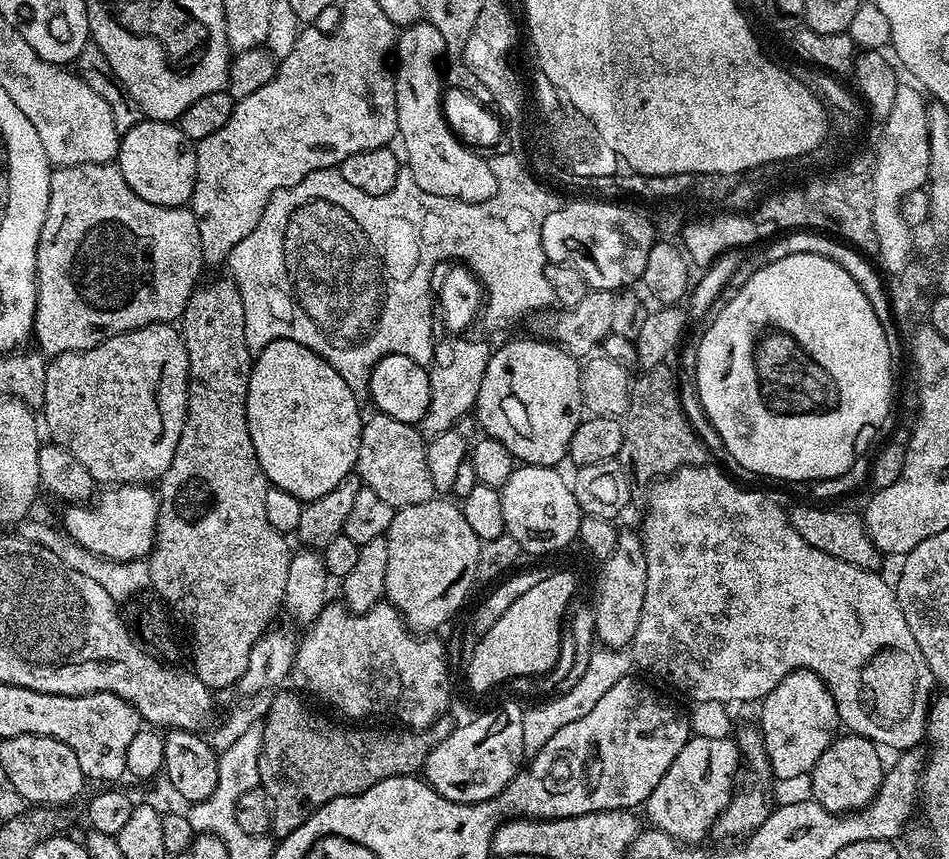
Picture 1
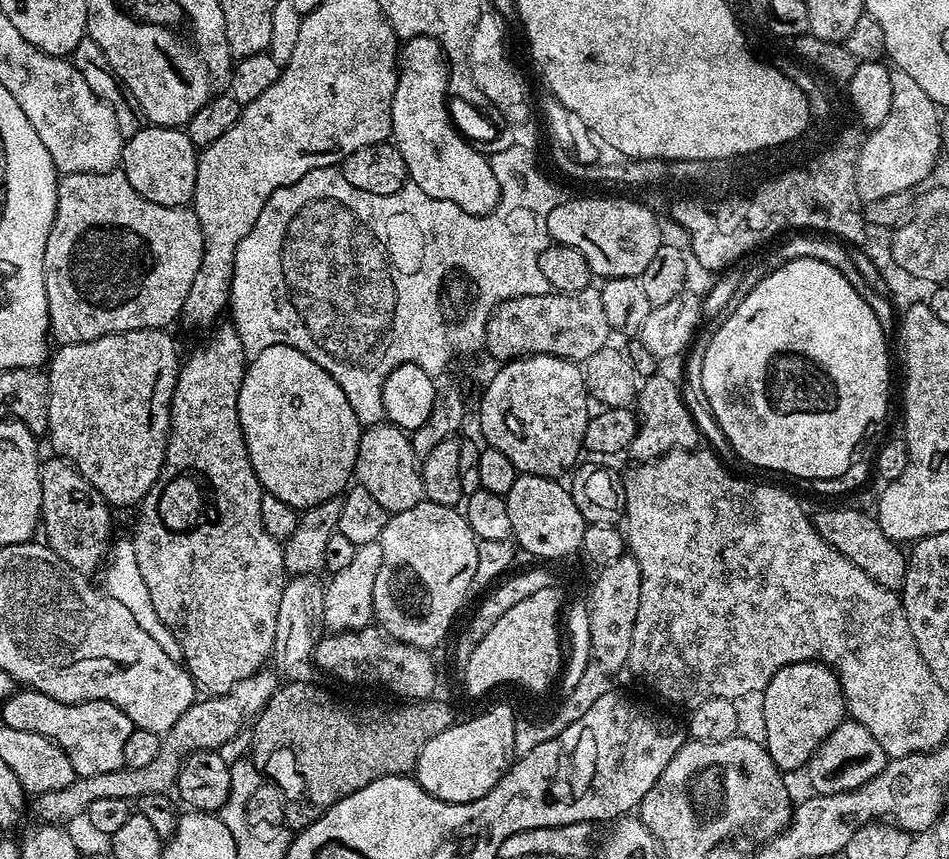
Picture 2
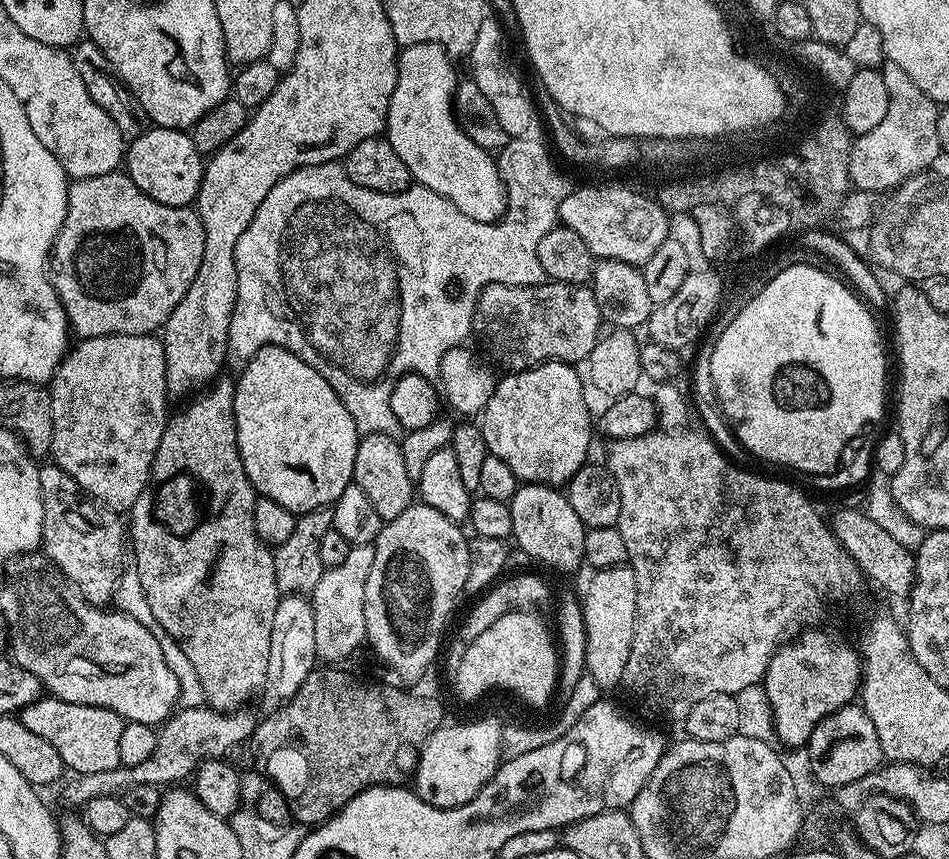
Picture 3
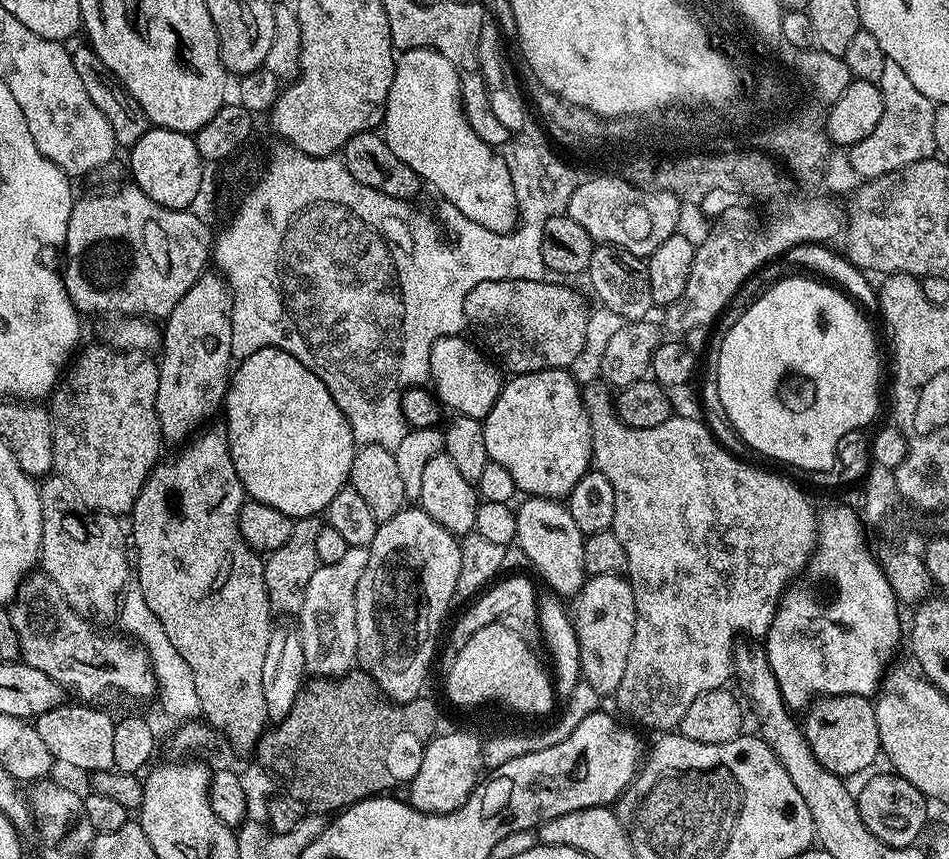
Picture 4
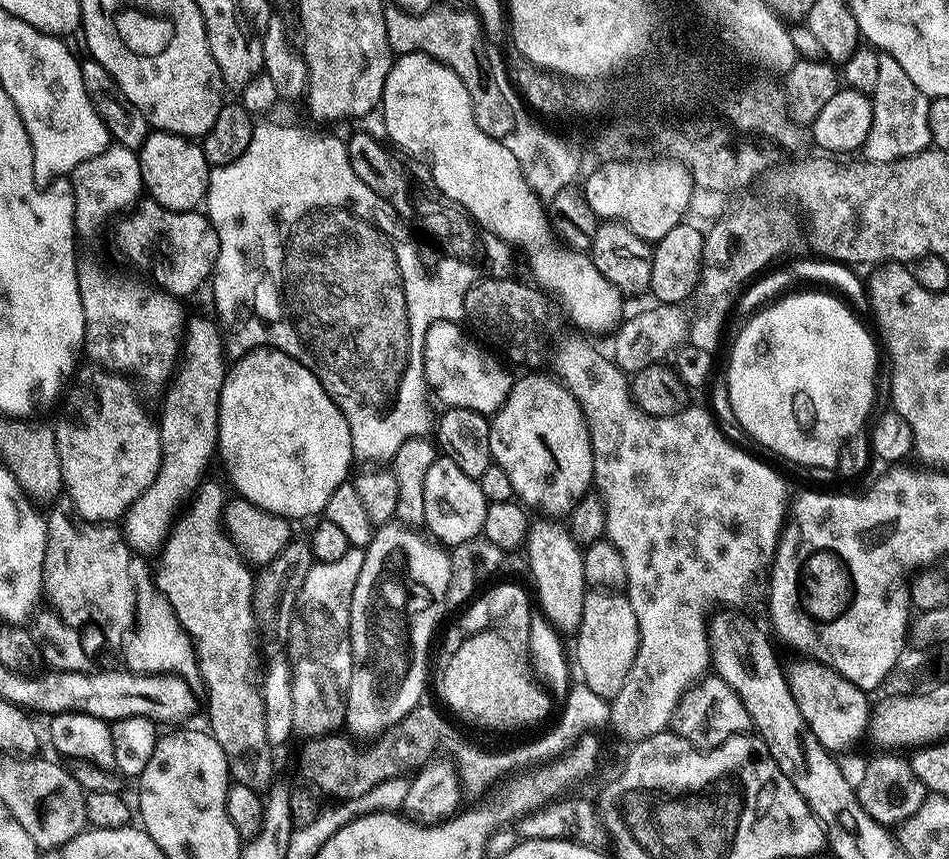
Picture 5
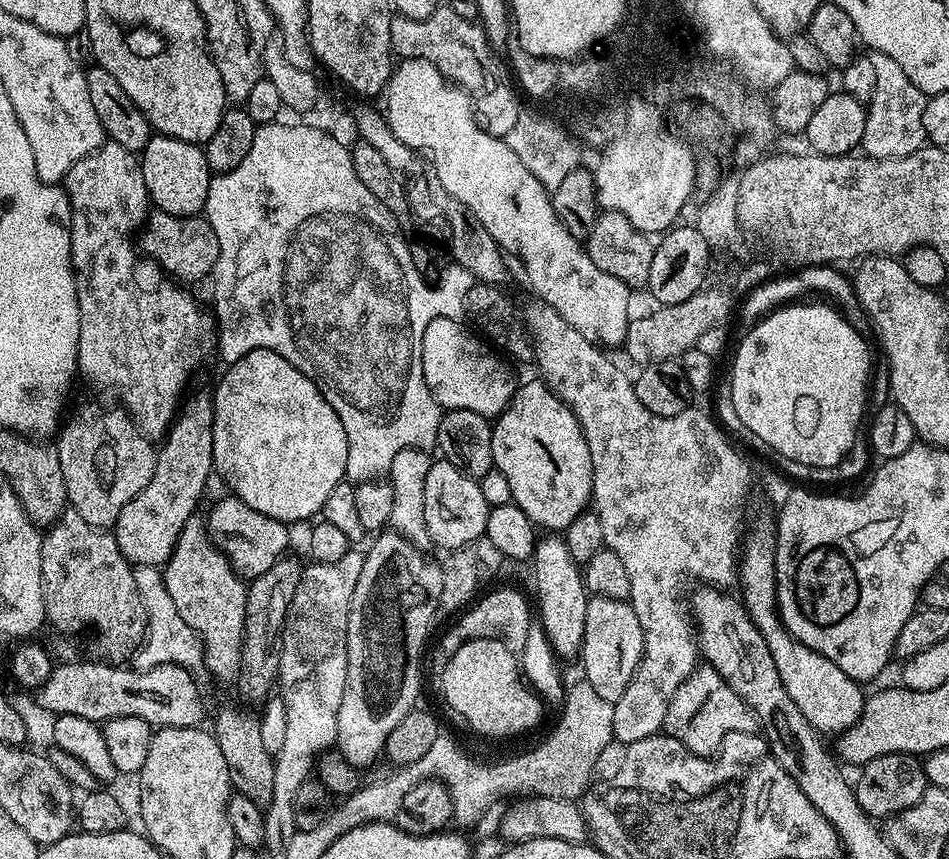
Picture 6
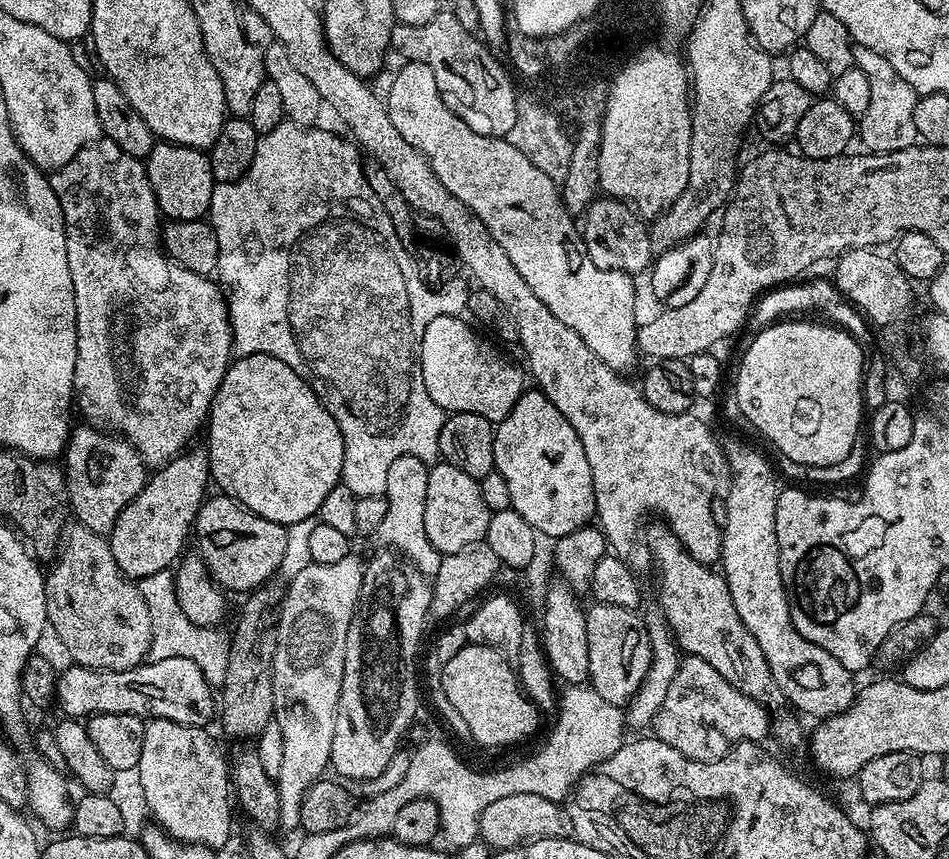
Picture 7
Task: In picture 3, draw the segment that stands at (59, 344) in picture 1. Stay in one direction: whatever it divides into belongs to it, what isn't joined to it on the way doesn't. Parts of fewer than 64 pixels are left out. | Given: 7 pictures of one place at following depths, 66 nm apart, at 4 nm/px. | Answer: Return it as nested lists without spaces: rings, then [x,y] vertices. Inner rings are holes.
[[[127,171],[72,180],[68,185],[66,218],[50,253],[50,279],[68,316],[69,329],[80,338],[159,333],[170,314],[174,314],[174,306],[190,290],[190,282],[194,282],[194,274],[202,266],[203,249],[200,215],[191,207],[175,208],[154,202],[154,198],[134,186]]]

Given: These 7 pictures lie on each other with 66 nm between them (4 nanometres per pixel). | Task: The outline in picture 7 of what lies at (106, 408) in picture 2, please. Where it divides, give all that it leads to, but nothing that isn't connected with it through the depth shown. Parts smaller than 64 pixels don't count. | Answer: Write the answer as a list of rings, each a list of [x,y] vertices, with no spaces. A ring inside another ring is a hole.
[[[91,426],[73,427],[62,457],[64,477],[68,479],[70,512],[85,528],[101,534],[111,533],[118,514],[144,488],[150,472],[135,448],[119,434]]]

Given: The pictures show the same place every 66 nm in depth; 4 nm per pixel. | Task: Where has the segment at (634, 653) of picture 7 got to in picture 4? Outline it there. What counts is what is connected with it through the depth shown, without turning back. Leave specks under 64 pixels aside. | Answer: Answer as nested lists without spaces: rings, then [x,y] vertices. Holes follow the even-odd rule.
[[[623,575],[588,576],[574,597],[574,625],[580,655],[580,674],[602,698],[611,697],[626,674],[626,658],[634,642],[634,590]]]

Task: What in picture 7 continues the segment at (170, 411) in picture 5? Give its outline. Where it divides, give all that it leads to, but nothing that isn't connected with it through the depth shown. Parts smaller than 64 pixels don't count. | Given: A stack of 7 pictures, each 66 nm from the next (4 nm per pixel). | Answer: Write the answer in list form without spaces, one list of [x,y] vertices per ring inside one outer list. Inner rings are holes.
[[[189,446],[171,460],[159,465],[144,481],[142,491],[129,502],[126,510],[122,510],[122,514],[118,514],[118,522],[114,522],[112,531],[107,537],[108,545],[114,554],[114,562],[118,562],[118,570],[122,570],[122,574],[133,582],[142,581],[150,574],[169,571],[181,559],[182,553],[185,551],[185,549],[183,550],[184,539],[187,536],[189,539],[190,533],[193,531],[196,516],[209,491],[209,489],[207,490],[208,484],[210,488],[207,447],[196,447]]]

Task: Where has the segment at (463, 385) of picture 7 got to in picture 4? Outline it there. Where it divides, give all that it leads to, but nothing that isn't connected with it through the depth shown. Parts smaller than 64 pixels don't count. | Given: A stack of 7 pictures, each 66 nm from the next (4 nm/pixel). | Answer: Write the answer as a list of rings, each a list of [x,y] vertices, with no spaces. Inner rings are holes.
[[[457,334],[442,336],[434,342],[430,350],[430,384],[445,409],[453,408],[453,413],[483,421],[506,380],[500,377],[501,369],[471,339],[468,341],[464,338]]]

